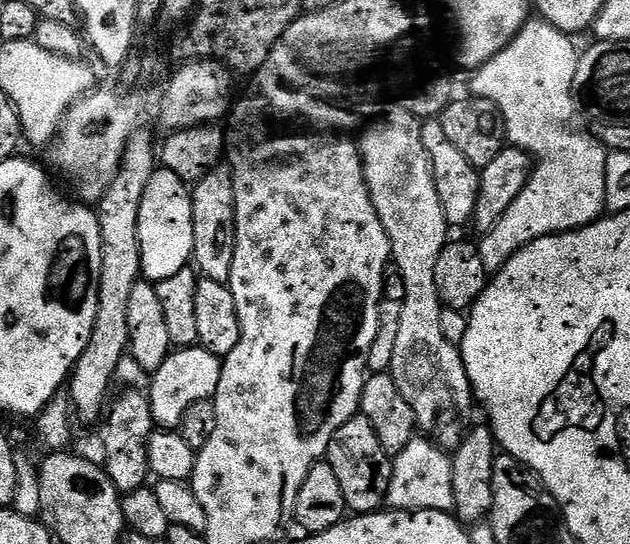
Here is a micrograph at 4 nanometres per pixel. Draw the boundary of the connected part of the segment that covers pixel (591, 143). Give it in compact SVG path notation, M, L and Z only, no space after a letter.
M530 18L515 34L515 38L491 62L472 73L472 95L482 96L491 102L503 114L505 119L505 135L508 143L515 148L522 148L535 161L529 173L529 181L511 206L495 222L490 232L480 237L479 247L486 273L497 272L523 246L532 240L544 236L554 236L557 232L570 232L582 228L595 220L601 219L605 207L605 157L607 149L601 145L596 135L580 132L569 123L577 116L577 108L573 105L575 97L573 83L577 73L579 48L573 45L574 37L561 32L554 24L548 24L540 18Z

